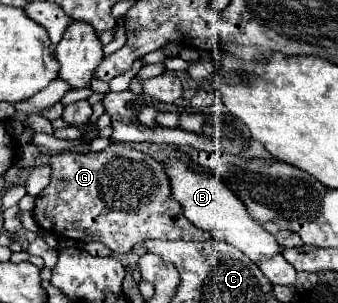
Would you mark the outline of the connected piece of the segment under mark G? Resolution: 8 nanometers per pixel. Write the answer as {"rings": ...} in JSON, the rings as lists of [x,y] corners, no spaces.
{"rings":[[[110,144],[102,152],[60,152],[50,158],[52,178],[50,184],[36,196],[36,206],[32,210],[36,224],[56,236],[88,244],[102,242],[114,254],[130,252],[144,238],[164,238],[164,240],[210,240],[210,232],[196,228],[184,214],[180,204],[174,200],[170,190],[170,178],[164,166],[152,156],[138,152],[124,144]]]}

